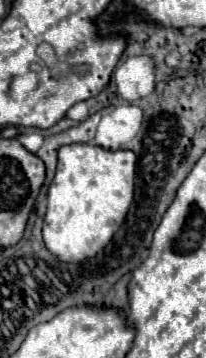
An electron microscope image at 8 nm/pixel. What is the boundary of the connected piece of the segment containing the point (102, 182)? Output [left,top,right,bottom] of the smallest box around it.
[43,143,137,263]

